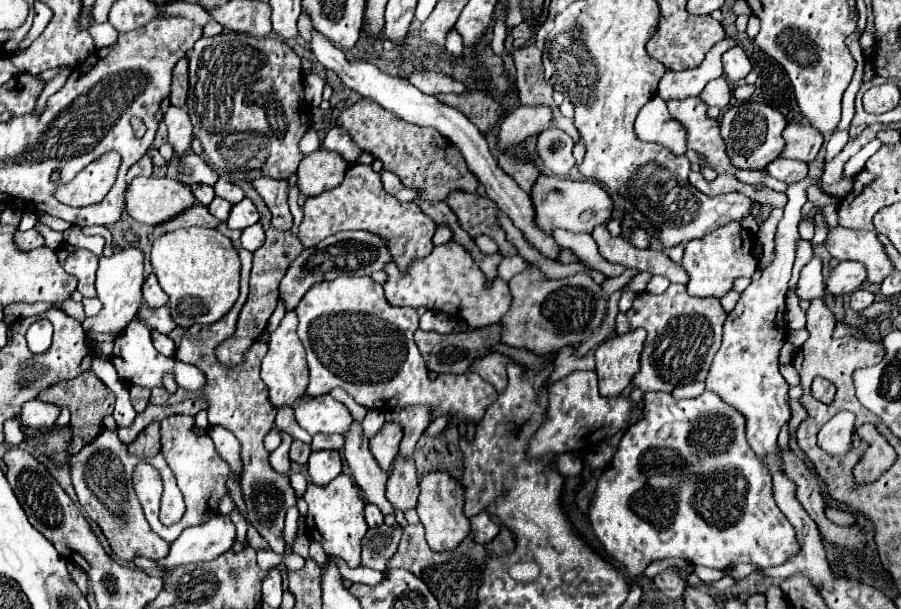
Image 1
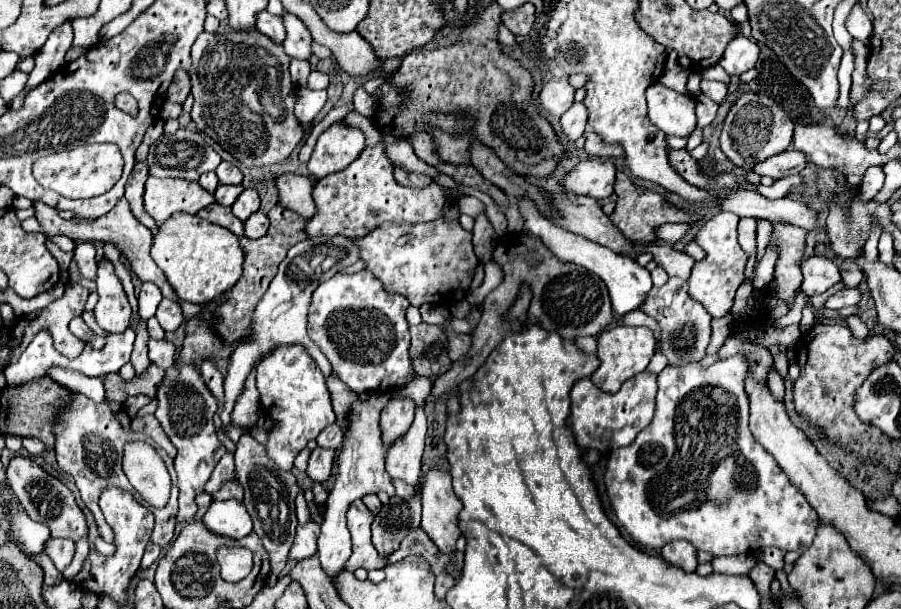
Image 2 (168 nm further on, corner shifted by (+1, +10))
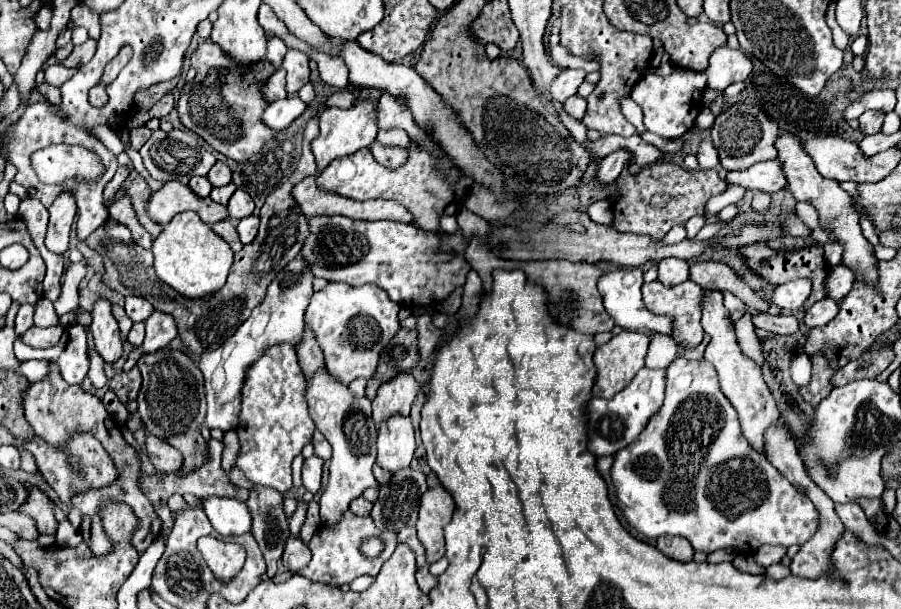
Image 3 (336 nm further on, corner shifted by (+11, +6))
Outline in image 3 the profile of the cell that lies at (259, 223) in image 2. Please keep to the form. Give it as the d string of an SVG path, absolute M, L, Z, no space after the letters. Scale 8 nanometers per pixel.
M247 216L237 226L237 232L239 232L239 238L243 244L253 242L253 238L257 236L257 230L259 230L259 216Z

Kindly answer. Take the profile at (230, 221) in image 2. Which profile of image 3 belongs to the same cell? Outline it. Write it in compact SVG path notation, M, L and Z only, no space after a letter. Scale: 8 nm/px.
M221 220L221 222L213 224L213 230L231 246L233 252L239 252L239 250L243 248L243 244L241 244L241 240L239 240L239 234L237 234L235 224L237 224L237 222L233 222L233 220Z

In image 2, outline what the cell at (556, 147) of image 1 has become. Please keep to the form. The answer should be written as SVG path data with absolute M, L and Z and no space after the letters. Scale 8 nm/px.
M581 102L579 104L573 104L561 116L561 128L563 128L563 134L567 136L569 142L575 142L577 138L583 136L585 124L587 124L587 110L585 110L585 106Z

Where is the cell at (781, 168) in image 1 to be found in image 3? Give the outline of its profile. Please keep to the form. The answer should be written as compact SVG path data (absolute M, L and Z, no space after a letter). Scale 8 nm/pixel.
M777 160L757 162L751 168L747 168L745 172L727 172L725 180L731 186L743 186L749 190L763 190L769 194L779 192L787 184L785 174L783 174Z

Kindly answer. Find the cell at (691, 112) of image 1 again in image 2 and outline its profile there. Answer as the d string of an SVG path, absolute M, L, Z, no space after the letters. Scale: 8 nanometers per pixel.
M675 66L671 70L665 70L665 74L661 76L661 82L667 88L671 88L671 90L675 90L679 94L689 94L689 90L687 90L687 78L689 78L689 72L683 70L681 66Z

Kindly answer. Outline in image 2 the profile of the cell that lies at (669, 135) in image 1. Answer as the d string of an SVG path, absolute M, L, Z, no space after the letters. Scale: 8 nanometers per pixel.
M661 82L647 88L647 116L669 136L689 136L695 130L695 98L677 94Z

